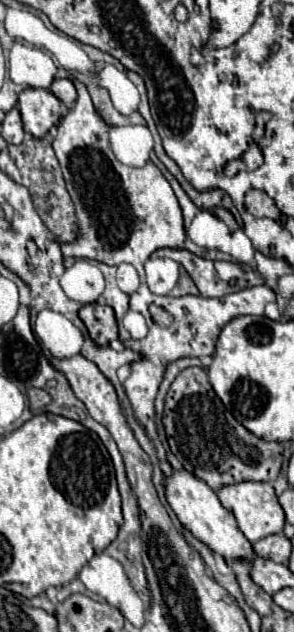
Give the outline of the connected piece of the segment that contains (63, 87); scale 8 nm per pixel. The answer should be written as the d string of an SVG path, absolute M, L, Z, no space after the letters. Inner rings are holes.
M54 79L54 83L50 85L50 91L70 109L72 103L76 101L76 87L70 79Z

